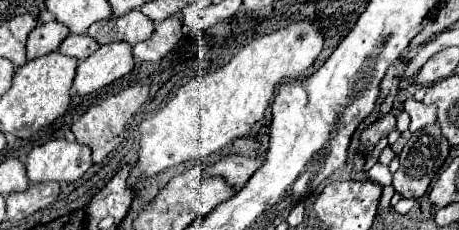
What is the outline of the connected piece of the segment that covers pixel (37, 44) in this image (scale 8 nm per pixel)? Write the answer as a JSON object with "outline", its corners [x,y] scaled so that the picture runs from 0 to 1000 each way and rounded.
{"outline":[[[124,87],[102,96],[102,104],[85,104],[59,174],[59,261],[98,243],[107,226],[120,226],[129,209],[129,191],[146,165],[150,122]]]}

